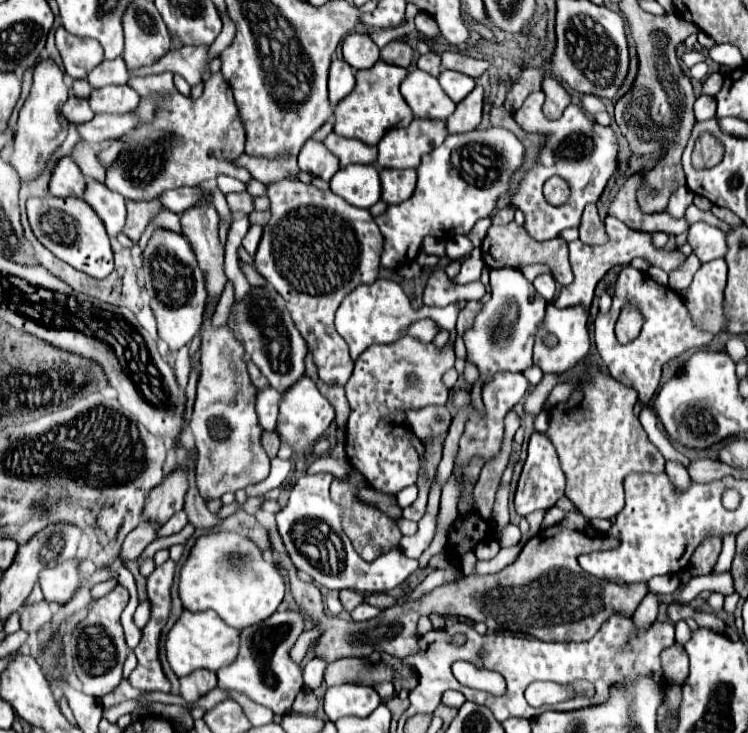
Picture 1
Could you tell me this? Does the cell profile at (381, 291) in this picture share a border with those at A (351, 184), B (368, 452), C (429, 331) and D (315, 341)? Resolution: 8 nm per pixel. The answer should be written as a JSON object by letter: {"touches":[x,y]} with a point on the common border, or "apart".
{"A":"apart","B":{"touches":[378,343]},"C":{"touches":[408,325]},"D":{"touches":[336,311]}}

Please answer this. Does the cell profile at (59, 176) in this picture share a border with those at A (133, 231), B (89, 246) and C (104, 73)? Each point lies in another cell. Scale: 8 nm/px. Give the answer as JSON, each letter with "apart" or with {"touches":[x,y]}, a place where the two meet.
{"A":"apart","B":{"touches":[64,196]},"C":"apart"}

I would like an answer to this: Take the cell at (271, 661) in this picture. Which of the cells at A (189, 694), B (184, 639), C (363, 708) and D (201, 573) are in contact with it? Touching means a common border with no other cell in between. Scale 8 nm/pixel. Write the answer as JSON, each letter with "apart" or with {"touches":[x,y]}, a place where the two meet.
{"A":{"touches":[216,678]},"B":{"touches":[236,655]},"C":"apart","D":{"touches":[261,620]}}

